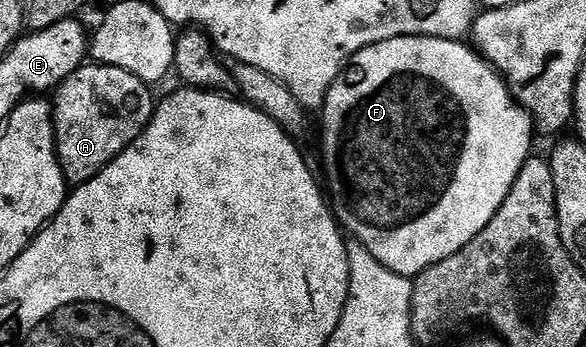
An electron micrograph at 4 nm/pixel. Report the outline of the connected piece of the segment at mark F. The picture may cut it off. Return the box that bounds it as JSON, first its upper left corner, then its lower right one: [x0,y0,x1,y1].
[321,35,533,277]

